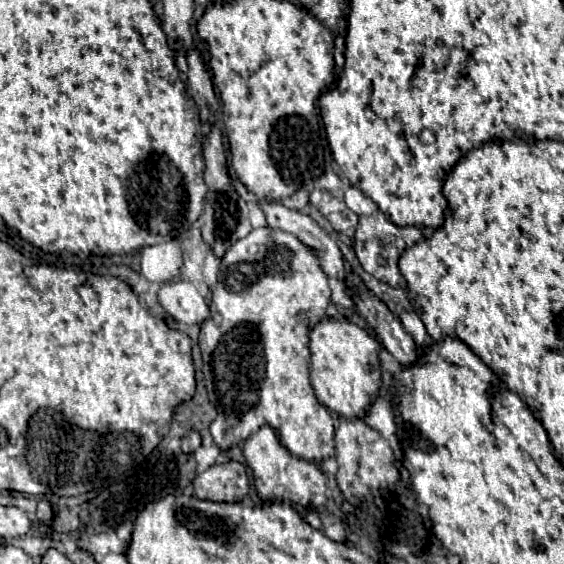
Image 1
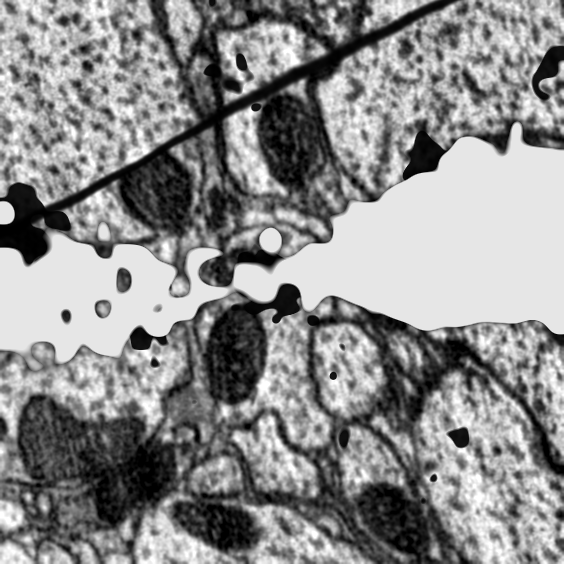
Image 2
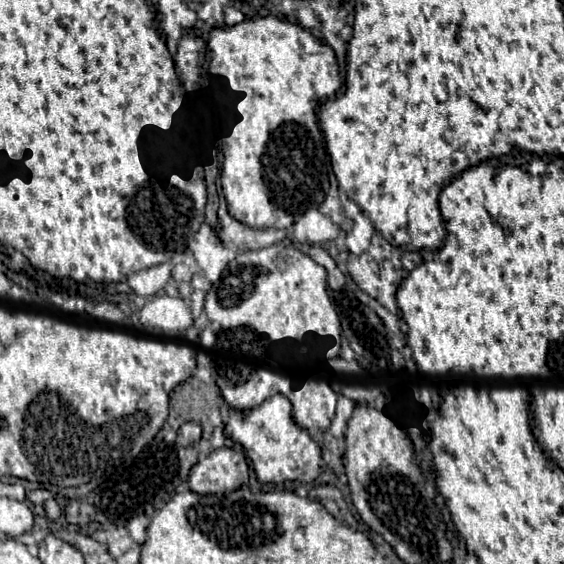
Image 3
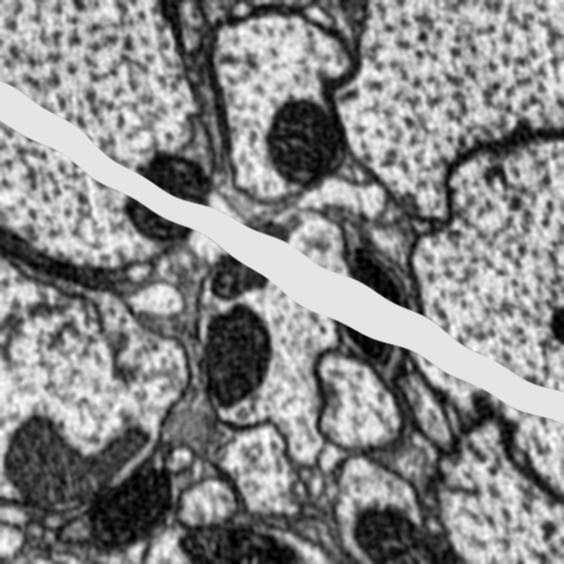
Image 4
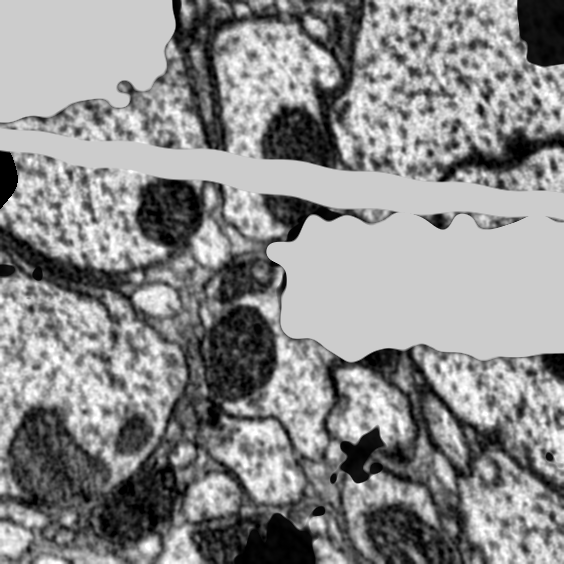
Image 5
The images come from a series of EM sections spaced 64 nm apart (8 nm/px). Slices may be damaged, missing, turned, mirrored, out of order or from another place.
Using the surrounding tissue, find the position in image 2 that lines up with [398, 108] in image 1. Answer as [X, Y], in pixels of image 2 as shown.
[393, 96]

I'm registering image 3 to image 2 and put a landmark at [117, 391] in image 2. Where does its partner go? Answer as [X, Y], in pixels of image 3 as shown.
[123, 384]

